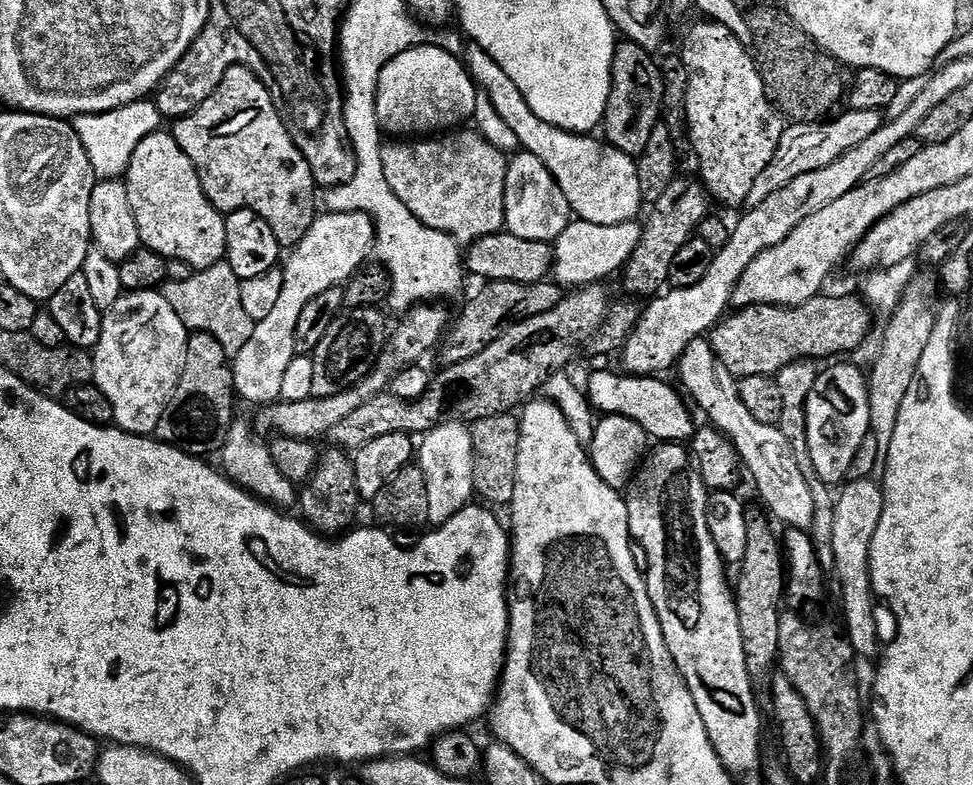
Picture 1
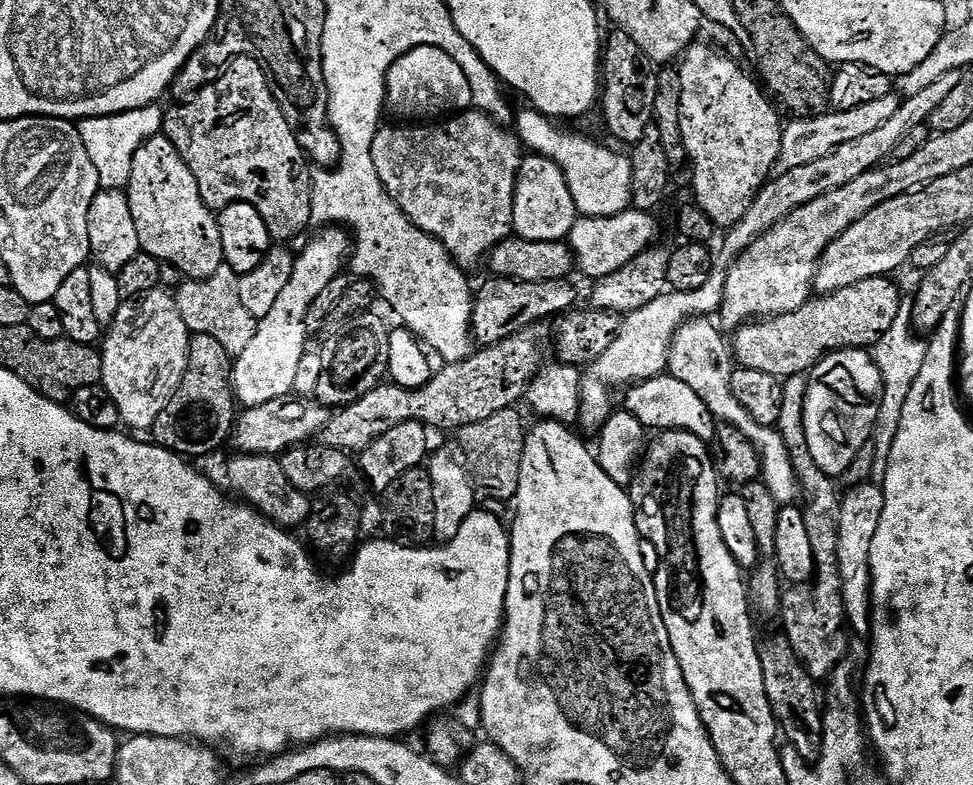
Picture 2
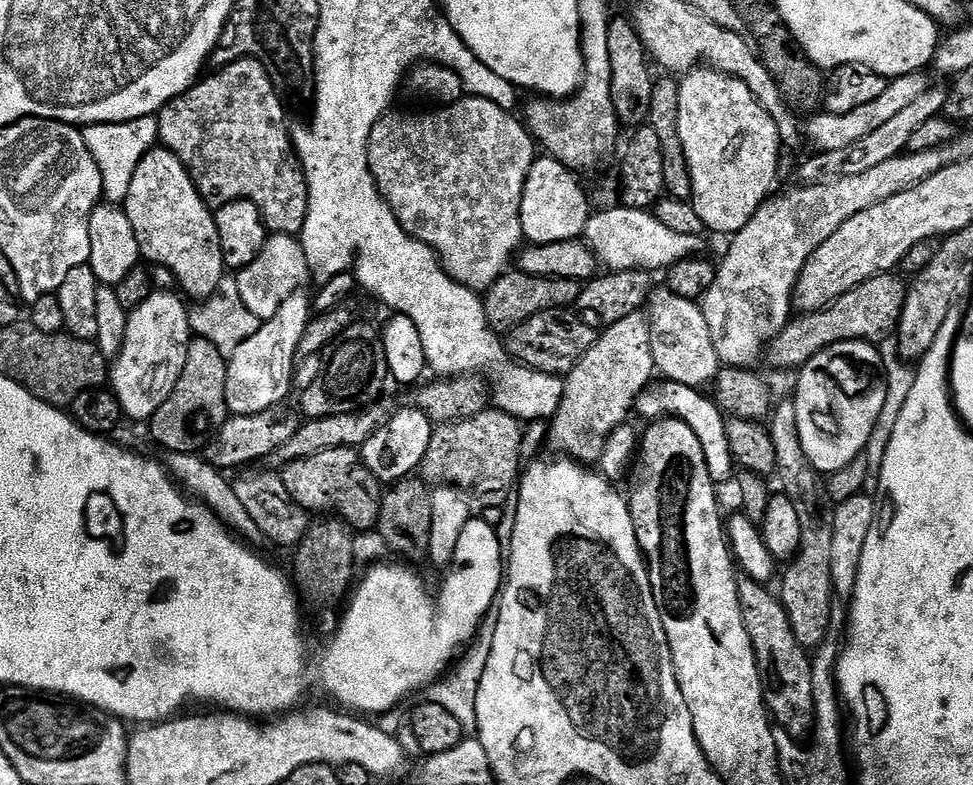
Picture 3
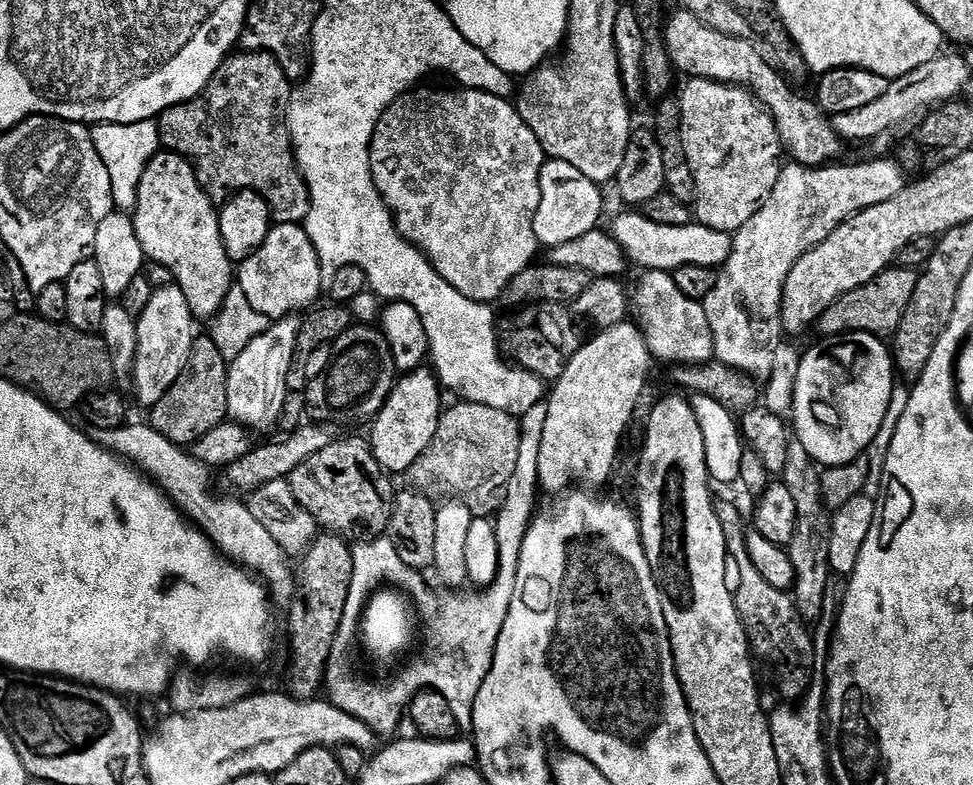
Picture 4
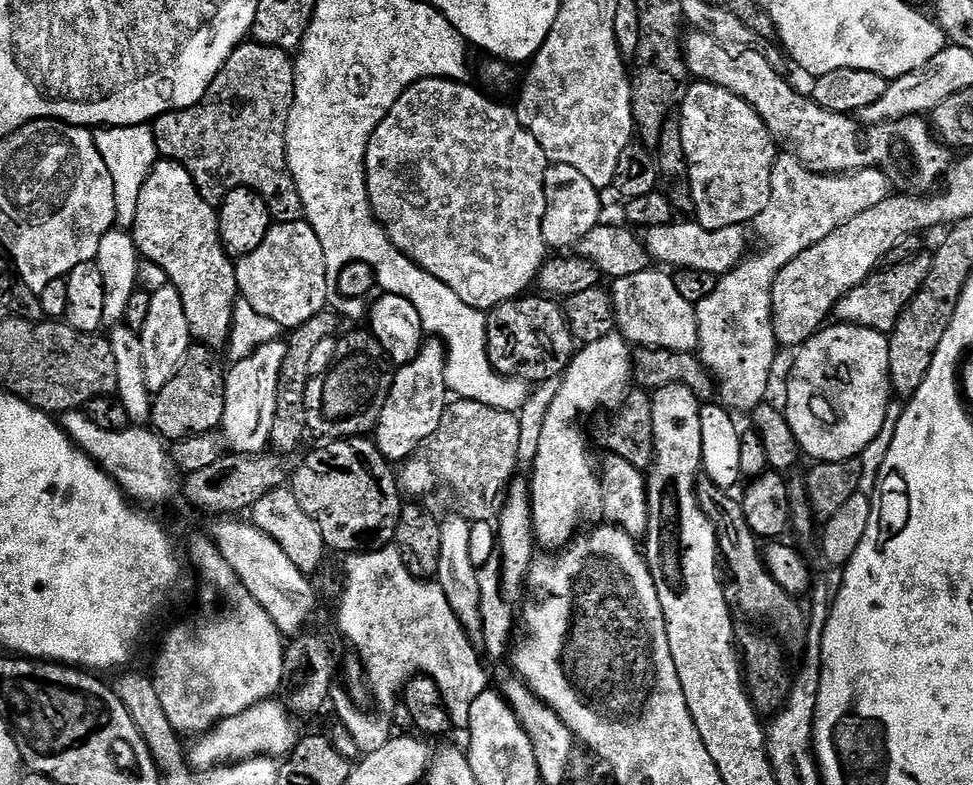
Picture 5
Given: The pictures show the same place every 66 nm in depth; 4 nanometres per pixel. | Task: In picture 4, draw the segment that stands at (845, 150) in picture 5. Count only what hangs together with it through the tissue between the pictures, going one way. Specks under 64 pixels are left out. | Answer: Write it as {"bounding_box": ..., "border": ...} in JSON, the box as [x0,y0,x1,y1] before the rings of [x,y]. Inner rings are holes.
{"bounding_box":[664,11,842,168],"border":[[[676,11],[667,17],[664,45],[668,47],[673,69],[681,77],[716,80],[719,84],[730,84],[751,92],[776,124],[783,151],[795,163],[802,164],[805,168],[818,168],[837,159],[835,156],[840,152],[842,141],[833,128],[831,119],[815,99],[808,97],[807,100],[792,92],[788,85],[791,83],[773,67],[767,55],[751,39],[727,36],[706,26],[698,18],[694,18],[694,14]]]}

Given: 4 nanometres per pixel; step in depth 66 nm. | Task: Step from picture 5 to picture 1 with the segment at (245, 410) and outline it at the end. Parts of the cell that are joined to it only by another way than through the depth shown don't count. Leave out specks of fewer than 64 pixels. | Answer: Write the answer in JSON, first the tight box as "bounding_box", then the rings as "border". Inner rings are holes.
{"bounding_box":[232,212,376,406],"border":[[[329,212],[317,215],[316,221],[310,226],[306,238],[298,242],[296,247],[287,253],[286,263],[283,265],[284,281],[282,282],[282,295],[278,298],[273,312],[267,318],[255,321],[256,329],[241,352],[232,360],[232,373],[236,395],[241,401],[249,400],[255,406],[275,404],[282,397],[282,378],[290,362],[297,356],[296,331],[298,318],[302,318],[302,310],[318,294],[337,286],[344,286],[351,278],[365,267],[367,256],[371,257],[376,242],[376,222],[364,212]]]}

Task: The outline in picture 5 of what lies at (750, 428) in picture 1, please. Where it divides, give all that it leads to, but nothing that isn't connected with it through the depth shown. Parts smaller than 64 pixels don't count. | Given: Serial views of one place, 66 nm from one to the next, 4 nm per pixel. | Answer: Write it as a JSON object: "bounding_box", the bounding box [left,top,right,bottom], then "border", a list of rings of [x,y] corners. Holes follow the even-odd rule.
{"bounding_box":[610,271,700,353],"border":[[[660,271],[639,272],[630,278],[611,281],[610,291],[616,307],[619,335],[636,348],[695,353],[700,342],[696,305],[686,302],[686,298],[678,294],[678,286],[674,286],[672,276],[667,271]]]}

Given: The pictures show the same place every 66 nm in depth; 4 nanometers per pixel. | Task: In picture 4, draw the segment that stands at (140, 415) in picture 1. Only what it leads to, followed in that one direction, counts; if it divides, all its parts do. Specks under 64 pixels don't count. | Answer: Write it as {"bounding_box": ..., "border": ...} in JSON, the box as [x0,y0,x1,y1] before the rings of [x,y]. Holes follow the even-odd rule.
{"bounding_box":[130,283,194,406],"border":[[[175,283],[158,288],[154,298],[150,298],[150,306],[142,310],[136,321],[138,350],[130,380],[131,383],[136,383],[136,396],[145,406],[162,402],[166,390],[170,390],[170,386],[178,382],[178,374],[182,374],[190,358],[190,346],[194,339],[192,324],[194,325],[194,317],[186,302],[186,294],[182,294]]]}

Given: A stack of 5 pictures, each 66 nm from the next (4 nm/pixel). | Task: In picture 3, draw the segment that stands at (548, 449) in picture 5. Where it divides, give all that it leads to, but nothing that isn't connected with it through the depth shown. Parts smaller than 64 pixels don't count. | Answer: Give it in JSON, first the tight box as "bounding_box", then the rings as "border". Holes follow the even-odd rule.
{"bounding_box":[550,311,656,466],"border":[[[643,311],[630,314],[630,318],[622,318],[603,330],[605,332],[599,333],[595,346],[567,373],[562,402],[550,421],[550,440],[551,443],[556,443],[556,448],[560,451],[557,453],[585,466],[595,465],[599,461],[607,439],[629,419],[628,415],[633,415],[636,400],[644,388],[653,382],[656,372],[652,353],[652,325]]]}

